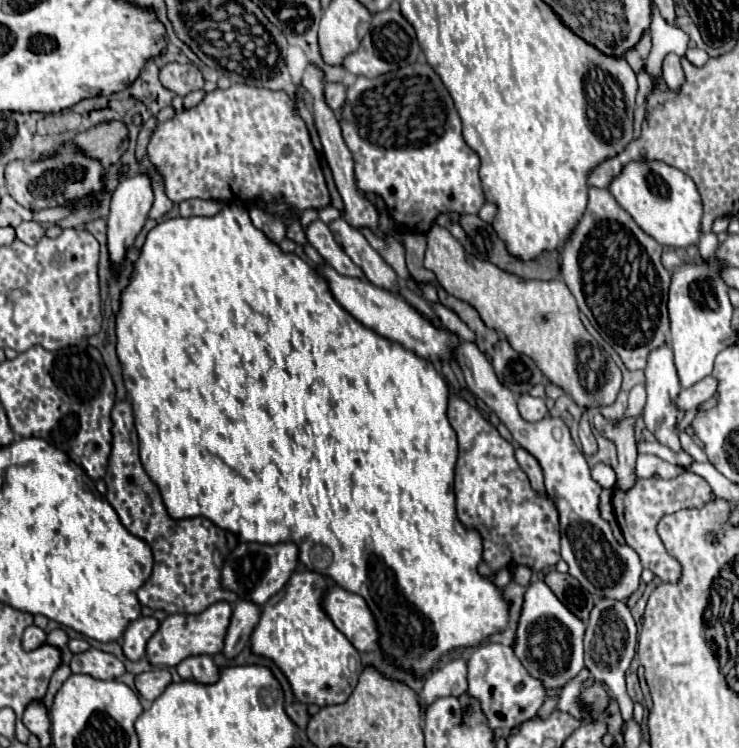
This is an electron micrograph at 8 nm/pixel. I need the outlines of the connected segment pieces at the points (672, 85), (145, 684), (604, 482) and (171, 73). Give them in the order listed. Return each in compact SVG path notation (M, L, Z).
M670 53L666 59L664 59L664 81L668 85L668 89L672 93L678 93L678 89L682 89L684 85L684 69L682 69L682 63L680 63L680 57Z
M156 667L152 671L136 675L136 689L146 701L154 701L160 697L166 689L166 685L172 683L172 675L166 667Z
M598 461L598 463L590 469L590 473L592 473L592 479L594 479L596 483L600 483L600 487L604 487L604 489L612 489L612 487L616 485L614 467L610 467L608 463Z
M168 63L160 69L160 81L166 89L174 91L176 95L184 97L186 93L194 89L204 87L204 77L192 63L180 65L180 63Z

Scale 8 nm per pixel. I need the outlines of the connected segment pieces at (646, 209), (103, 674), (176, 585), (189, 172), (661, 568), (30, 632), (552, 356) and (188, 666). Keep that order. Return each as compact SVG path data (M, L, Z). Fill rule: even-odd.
M634 161L610 183L614 199L626 209L638 227L666 247L698 245L702 235L702 199L694 181L682 171L660 161Z
M88 649L86 653L74 655L70 669L72 673L90 675L96 679L118 679L126 671L120 659L116 659L112 653L104 653L98 649Z
M130 399L120 401L112 409L112 455L108 463L108 473L104 477L108 493L108 503L116 509L124 527L142 537L154 553L152 577L138 589L138 601L152 611L162 609L166 613L196 615L218 601L226 601L232 607L238 597L232 591L224 591L220 585L220 569L224 557L230 553L228 533L218 529L204 517L196 519L172 519L162 503L158 487L146 475L140 455L138 455L138 435L134 427L134 413Z
M238 83L228 89L214 89L206 93L202 103L196 107L184 109L172 119L160 123L148 145L148 155L164 177L166 195L174 203L188 199L214 199L224 205L242 203L244 207L258 207L274 217L282 217L286 225L292 225L292 221L306 209L322 209L330 205L326 181L318 155L310 143L308 129L296 113L290 97L282 91Z
M688 469L682 471L674 479L636 479L636 483L620 491L618 487L612 493L612 507L616 521L622 529L622 535L626 543L636 549L636 553L642 559L644 569L650 569L654 575L658 575L664 583L678 583L682 577L682 565L678 565L676 557L670 557L666 553L666 547L662 545L662 539L658 537L658 521L670 513L676 513L678 509L702 509L706 503L714 501L714 493L706 479L698 477L696 473L690 473Z
M30 625L22 635L22 647L26 651L34 651L34 649L42 647L44 643L46 643L46 633L42 629L38 629L36 625Z
M434 225L432 235L428 235L428 251L426 251L424 267L430 269L436 275L438 283L452 297L462 299L464 303L472 305L480 313L484 325L490 327L490 329L496 329L498 333L502 333L508 339L508 343L512 345L514 351L528 355L538 365L542 375L550 383L558 385L564 393L568 393L574 399L576 405L580 405L580 407L604 407L604 405L612 405L616 401L620 385L622 385L622 373L618 371L616 365L610 365L610 391L608 393L590 393L590 395L586 395L586 389L580 385L578 349L584 347L584 345L594 345L596 347L596 343L590 337L590 333L586 331L586 327L582 325L580 311L578 311L578 305L574 301L574 295L570 293L570 289L566 287L564 281L560 281L560 279L554 279L554 281L522 281L522 279L518 279L510 273L500 271L496 265L492 265L488 261L480 261L472 255L466 255L462 251L460 241L454 239L448 229L438 227L438 225Z
M208 655L188 657L176 667L176 671L184 681L194 681L194 683L200 683L200 685L212 685L220 677L216 663Z

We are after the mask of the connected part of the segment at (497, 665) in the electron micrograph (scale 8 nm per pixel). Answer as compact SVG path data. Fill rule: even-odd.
M488 643L478 647L468 659L468 693L478 699L480 709L486 717L490 729L506 729L510 731L518 723L528 721L538 713L538 709L546 701L546 689L542 689L542 681L530 677L526 667L514 657L514 649Z

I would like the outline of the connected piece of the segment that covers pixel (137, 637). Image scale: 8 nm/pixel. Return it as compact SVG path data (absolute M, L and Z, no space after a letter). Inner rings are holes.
M140 617L136 621L132 621L124 633L124 641L122 641L122 649L124 655L130 661L138 661L144 657L146 653L146 643L148 639L158 631L160 621L156 621L154 617Z

